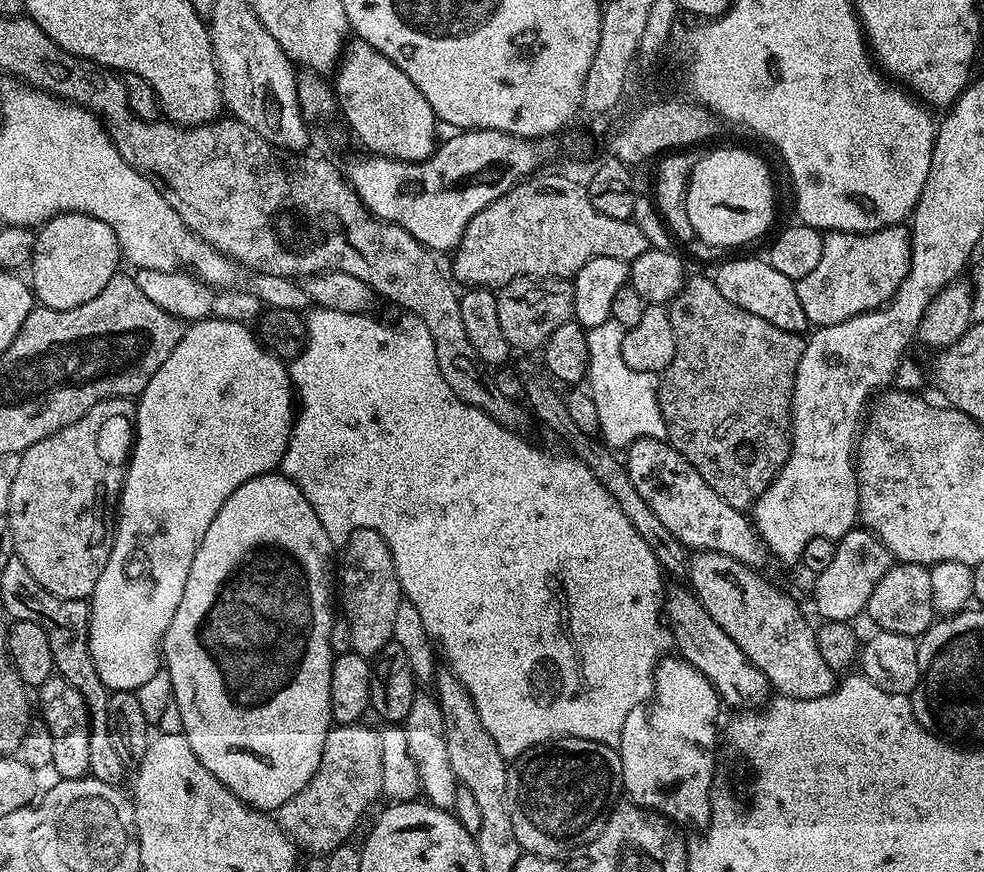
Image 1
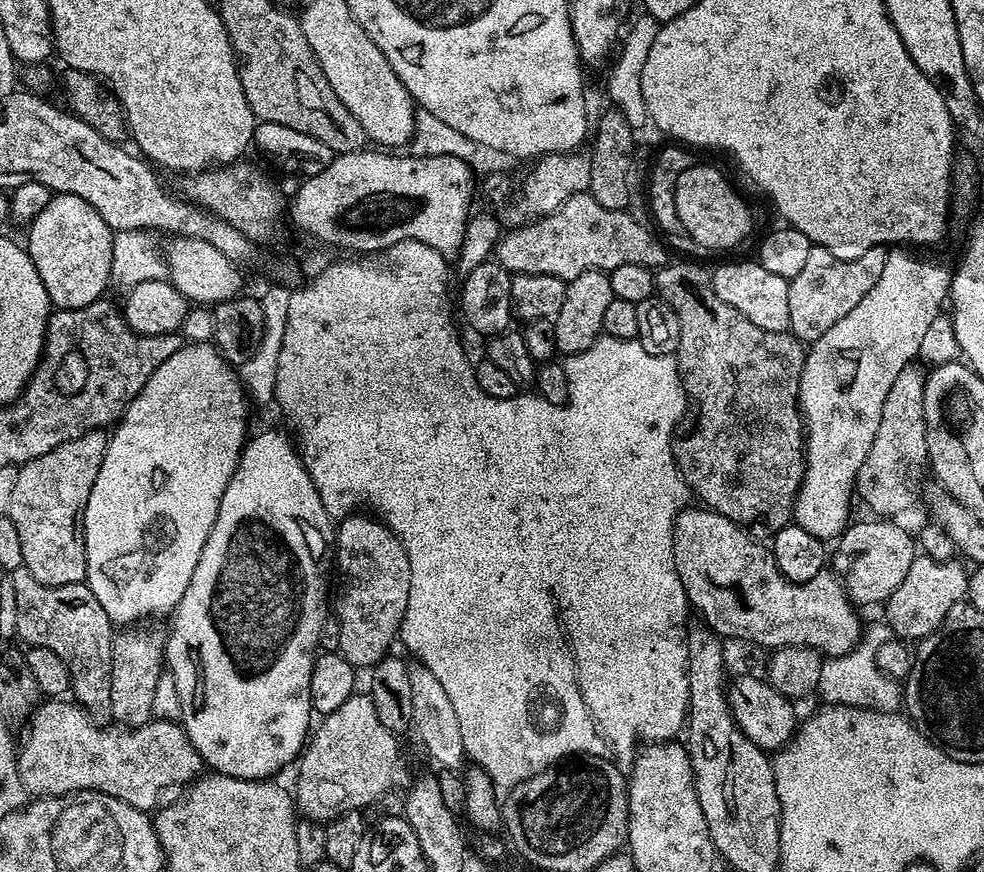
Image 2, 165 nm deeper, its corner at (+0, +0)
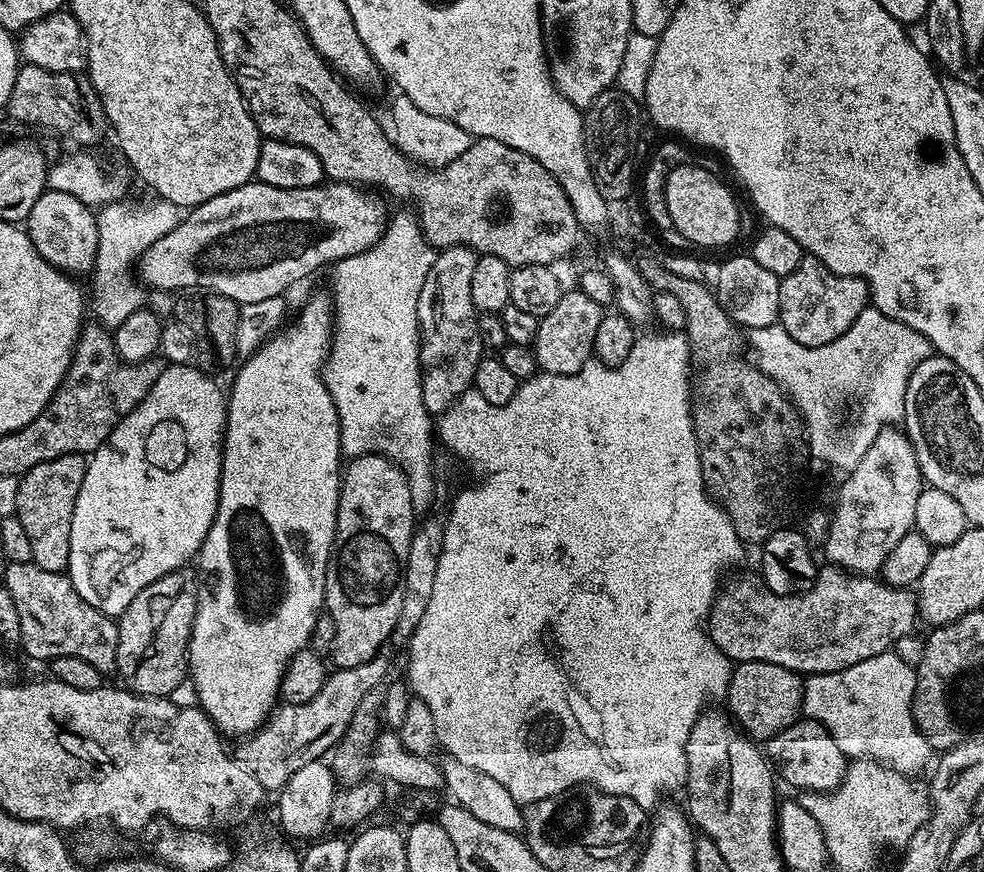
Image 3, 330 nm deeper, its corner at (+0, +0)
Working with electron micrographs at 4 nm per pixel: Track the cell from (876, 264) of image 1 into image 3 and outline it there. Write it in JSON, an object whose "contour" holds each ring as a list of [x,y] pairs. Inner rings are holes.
{"contour":[[[805,254],[798,266],[794,266],[794,270],[781,279],[778,323],[786,330],[786,334],[790,334],[790,338],[794,338],[794,342],[807,348],[817,348],[834,342],[843,332],[850,330],[858,314],[862,314],[869,304],[865,280],[858,276],[834,274],[834,270],[827,268],[818,258]]]}

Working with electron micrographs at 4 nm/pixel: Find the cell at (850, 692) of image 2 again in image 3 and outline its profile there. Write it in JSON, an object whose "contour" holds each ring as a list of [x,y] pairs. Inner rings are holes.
{"contour":[[[885,650],[874,658],[866,658],[862,662],[858,662],[849,668],[843,668],[837,672],[817,672],[809,675],[804,680],[804,707],[803,715],[810,720],[817,720],[827,732],[832,735],[834,742],[838,742],[838,746],[844,751],[844,755],[849,758],[863,758],[866,760],[877,760],[879,764],[885,764],[886,767],[894,769],[895,772],[901,772],[904,776],[915,777],[916,772],[920,772],[924,768],[924,756],[933,755],[934,749],[929,740],[924,739],[923,733],[920,732],[919,726],[916,724],[915,718],[912,717],[912,699],[916,693],[916,674],[917,669],[911,664],[902,662],[902,658],[898,658],[895,651]]]}

